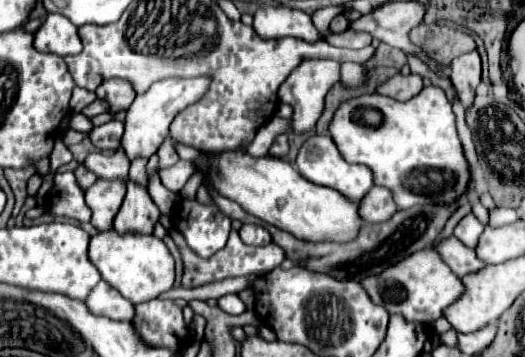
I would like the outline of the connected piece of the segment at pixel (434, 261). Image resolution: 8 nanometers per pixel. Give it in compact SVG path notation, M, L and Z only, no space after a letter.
M425 248L421 252L415 252L413 256L407 256L399 264L393 264L391 268L385 268L377 276L367 276L361 280L361 286L373 300L373 304L383 306L391 316L401 314L405 322L415 324L431 324L435 322L443 308L449 306L461 292L465 290L461 280L451 272L449 266L437 256L433 248Z

